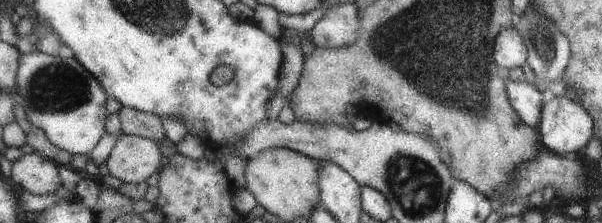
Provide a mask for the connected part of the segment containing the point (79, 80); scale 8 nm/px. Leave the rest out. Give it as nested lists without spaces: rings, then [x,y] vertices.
[[[48,53],[24,54],[20,61],[18,86],[29,121],[42,129],[50,141],[72,154],[90,157],[108,133],[108,96],[102,83],[78,59]]]

